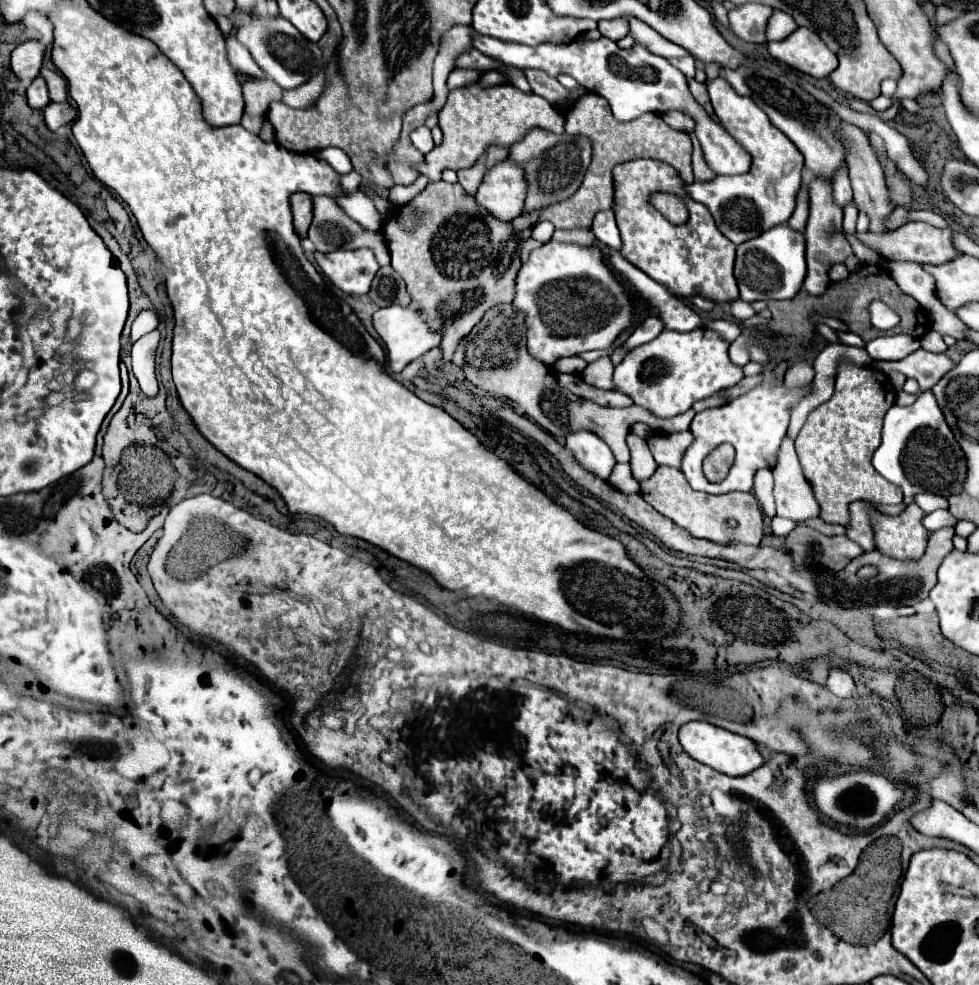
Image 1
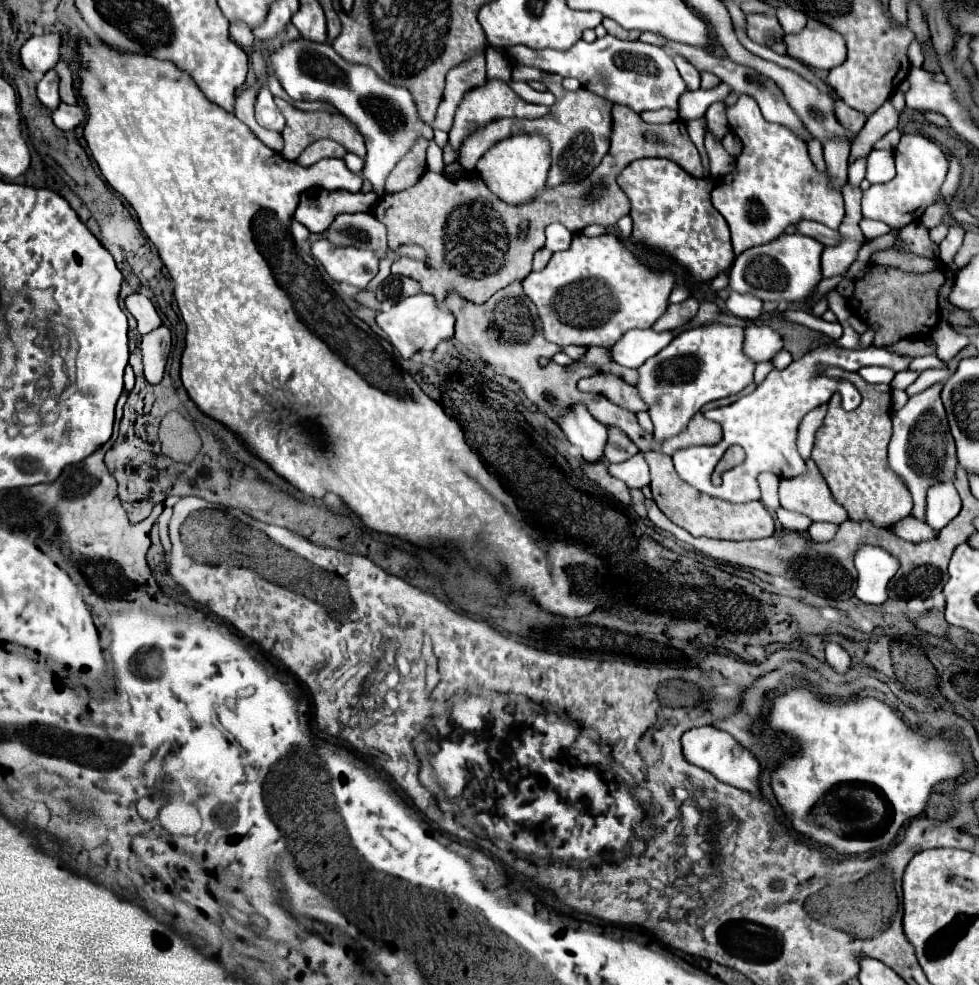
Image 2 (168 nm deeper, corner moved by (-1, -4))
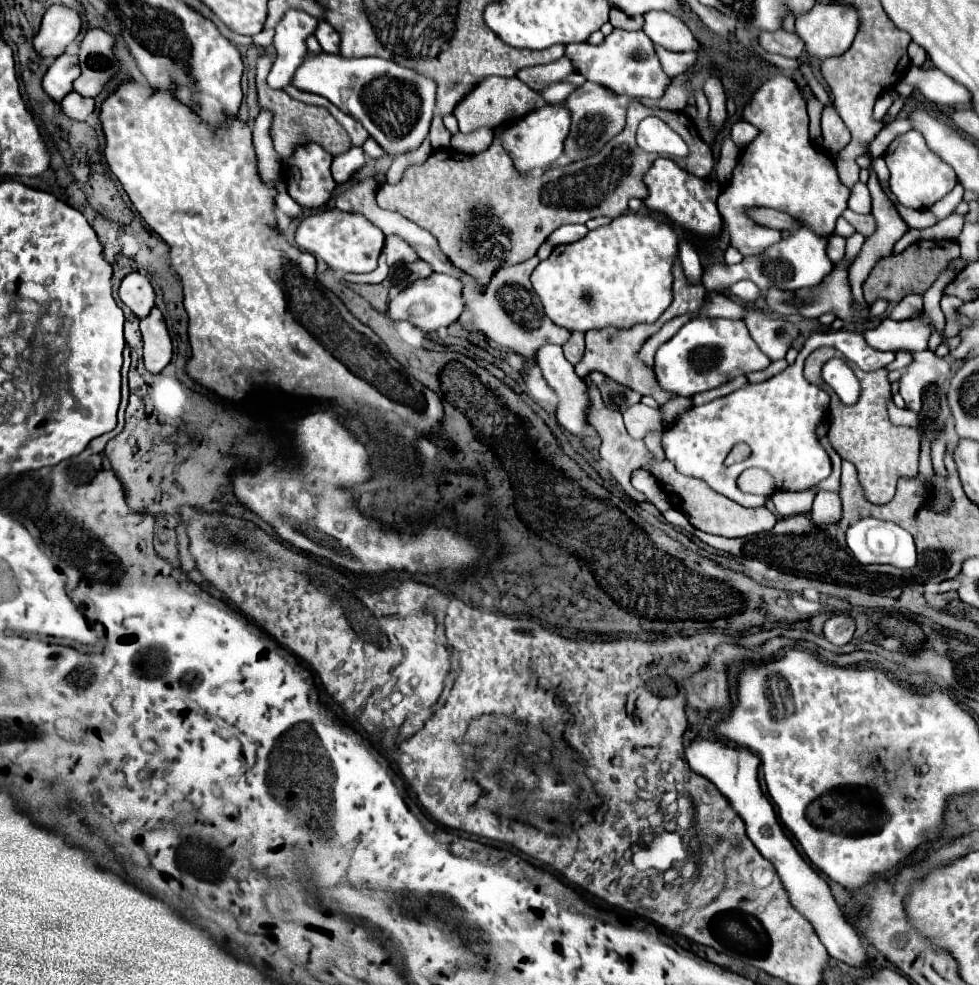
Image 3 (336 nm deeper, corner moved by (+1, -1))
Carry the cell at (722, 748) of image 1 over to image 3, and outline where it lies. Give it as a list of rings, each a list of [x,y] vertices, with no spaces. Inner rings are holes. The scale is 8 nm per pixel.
[[[695,739],[685,749],[685,757],[689,761],[689,767],[695,773],[707,777],[721,791],[721,795],[729,801],[729,805],[733,805],[733,811],[745,823],[747,837],[753,841],[753,845],[759,849],[759,853],[767,861],[773,863],[773,867],[777,869],[781,883],[789,895],[791,905],[797,911],[801,911],[807,921],[811,921],[811,925],[813,925],[819,941],[825,945],[827,953],[839,961],[861,967],[867,961],[867,953],[865,953],[865,947],[863,947],[857,931],[845,919],[843,911],[839,909],[837,901],[833,899],[833,893],[831,893],[827,881],[799,855],[793,841],[785,835],[781,823],[777,821],[771,801],[763,795],[763,791],[759,787],[759,781],[757,781],[759,757],[743,747],[729,747],[721,741],[703,741],[703,739]]]

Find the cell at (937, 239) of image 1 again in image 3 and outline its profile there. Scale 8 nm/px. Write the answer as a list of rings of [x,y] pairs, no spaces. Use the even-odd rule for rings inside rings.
[[[755,207],[755,209],[747,209],[747,215],[749,215],[749,219],[753,219],[753,221],[759,223],[759,225],[763,225],[763,227],[773,227],[773,229],[779,229],[779,231],[799,227],[799,223],[797,223],[793,217],[789,217],[787,213],[781,213],[781,211],[777,211],[777,209]]]

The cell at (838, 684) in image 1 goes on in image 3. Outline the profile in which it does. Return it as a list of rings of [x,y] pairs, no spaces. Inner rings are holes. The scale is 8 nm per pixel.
[[[833,613],[823,627],[823,635],[833,643],[833,645],[845,645],[853,639],[855,633],[855,619],[847,613]]]

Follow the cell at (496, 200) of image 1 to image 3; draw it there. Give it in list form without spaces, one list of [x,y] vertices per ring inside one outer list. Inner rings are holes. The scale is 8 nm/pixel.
[[[547,103],[543,109],[521,117],[503,133],[503,147],[509,151],[515,167],[521,173],[529,173],[539,167],[549,167],[563,153],[563,141],[571,127],[571,115],[563,109],[563,103]]]

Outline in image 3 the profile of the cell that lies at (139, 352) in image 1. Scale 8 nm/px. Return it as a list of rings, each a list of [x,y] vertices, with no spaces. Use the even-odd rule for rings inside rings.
[[[157,307],[151,309],[147,317],[141,319],[141,333],[145,341],[145,369],[151,373],[159,373],[173,355],[173,343],[165,325],[165,319]]]

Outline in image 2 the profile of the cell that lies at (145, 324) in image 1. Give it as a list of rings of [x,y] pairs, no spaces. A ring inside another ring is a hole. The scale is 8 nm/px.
[[[131,294],[127,300],[127,310],[135,316],[137,320],[137,330],[141,336],[153,332],[153,328],[159,328],[161,326],[161,318],[155,310],[155,306],[151,304],[151,300],[143,294]]]

